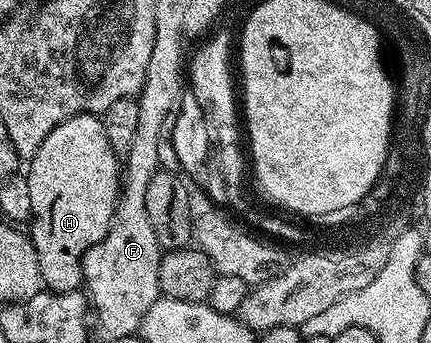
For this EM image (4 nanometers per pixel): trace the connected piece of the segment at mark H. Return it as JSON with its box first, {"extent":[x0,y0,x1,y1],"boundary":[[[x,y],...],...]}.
{"extent":[25,115,121,292],"boundary":[[[78,115],[77,117],[69,117],[61,125],[57,125],[57,129],[53,129],[53,133],[49,133],[49,137],[45,137],[45,141],[37,149],[37,153],[31,156],[29,166],[31,168],[25,172],[27,180],[27,188],[29,189],[29,201],[31,202],[31,217],[29,228],[29,238],[35,247],[35,252],[39,255],[39,264],[41,265],[41,277],[43,278],[43,286],[46,290],[53,292],[60,291],[77,291],[80,290],[83,281],[83,255],[93,245],[97,245],[105,237],[105,233],[111,224],[111,218],[115,212],[115,202],[119,200],[119,189],[121,186],[121,159],[120,156],[109,145],[109,137],[103,128],[103,120],[98,115]]]}

